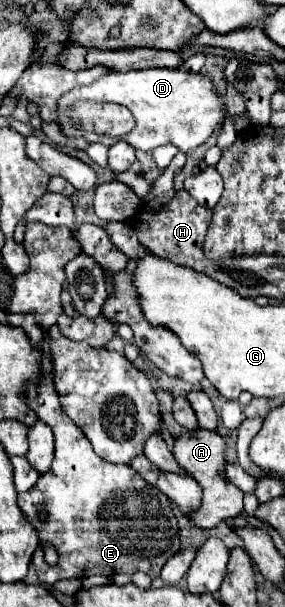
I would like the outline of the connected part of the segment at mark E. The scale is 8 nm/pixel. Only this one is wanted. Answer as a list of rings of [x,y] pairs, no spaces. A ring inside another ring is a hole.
[[[40,370],[40,380],[38,382],[26,382],[24,390],[26,404],[36,412],[38,420],[48,424],[54,432],[54,462],[52,468],[42,474],[36,482],[36,486],[24,494],[18,494],[18,506],[22,514],[30,520],[34,530],[38,532],[38,538],[42,544],[52,542],[58,552],[60,560],[56,566],[48,566],[44,562],[42,546],[34,552],[34,566],[40,582],[44,584],[56,584],[58,580],[64,578],[84,578],[84,576],[114,576],[114,574],[134,574],[134,572],[146,572],[152,578],[158,578],[162,566],[166,564],[168,558],[172,558],[180,550],[180,536],[178,536],[178,522],[172,512],[172,502],[162,494],[156,486],[150,486],[140,478],[136,470],[130,466],[120,466],[120,464],[110,464],[102,460],[94,450],[88,438],[82,434],[78,426],[62,412],[56,386],[52,376],[44,374]],[[44,506],[48,512],[48,520],[40,522],[38,520],[38,508]]]

